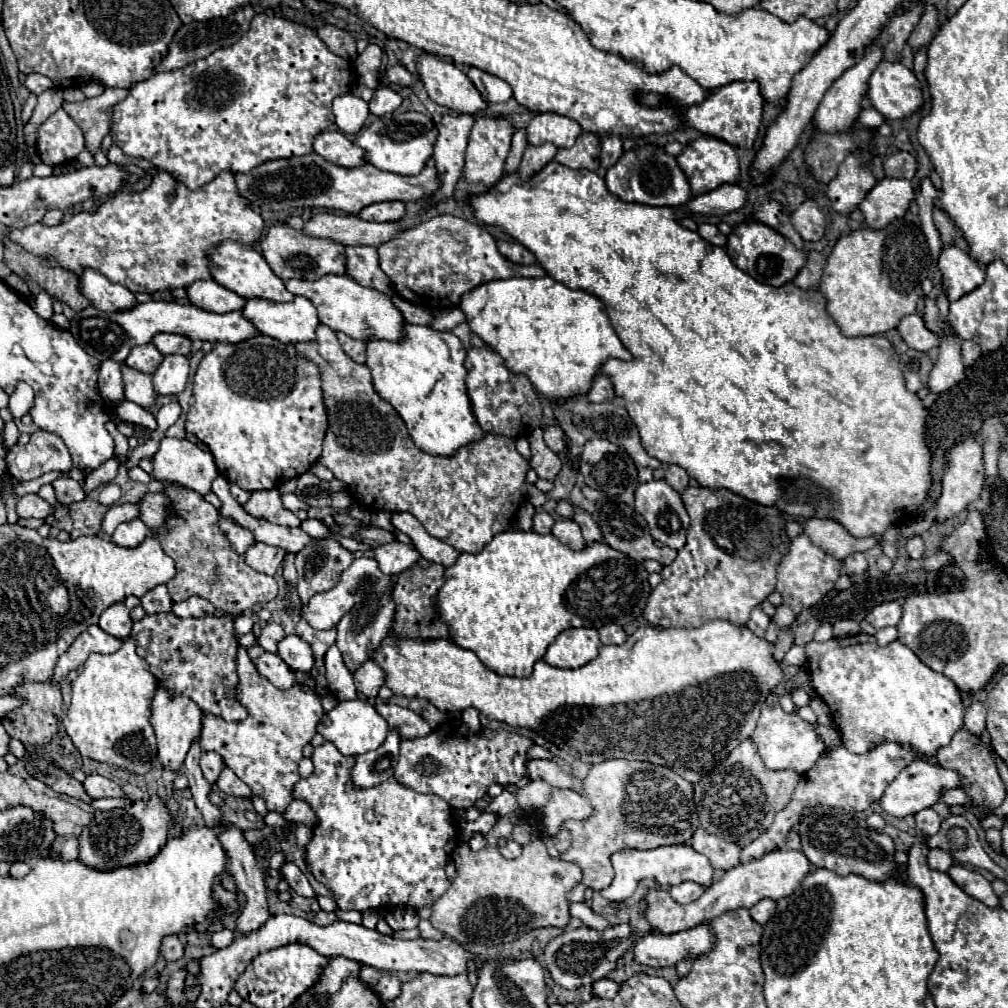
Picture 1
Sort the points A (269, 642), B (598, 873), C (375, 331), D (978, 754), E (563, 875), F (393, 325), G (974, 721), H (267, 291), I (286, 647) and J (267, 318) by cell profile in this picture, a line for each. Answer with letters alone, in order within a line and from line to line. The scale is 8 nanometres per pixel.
A
B
C F
D
E
G
H
I
J

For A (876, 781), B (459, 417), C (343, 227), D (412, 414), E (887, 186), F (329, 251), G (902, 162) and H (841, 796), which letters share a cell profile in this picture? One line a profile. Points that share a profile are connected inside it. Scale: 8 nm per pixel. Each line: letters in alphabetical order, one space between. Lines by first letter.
A H
B D
C
E
F
G

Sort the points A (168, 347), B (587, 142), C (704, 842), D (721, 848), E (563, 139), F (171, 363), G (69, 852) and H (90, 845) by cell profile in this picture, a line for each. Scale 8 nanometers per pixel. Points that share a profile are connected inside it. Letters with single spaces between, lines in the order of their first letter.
A
B
C D
E
F
G
H

